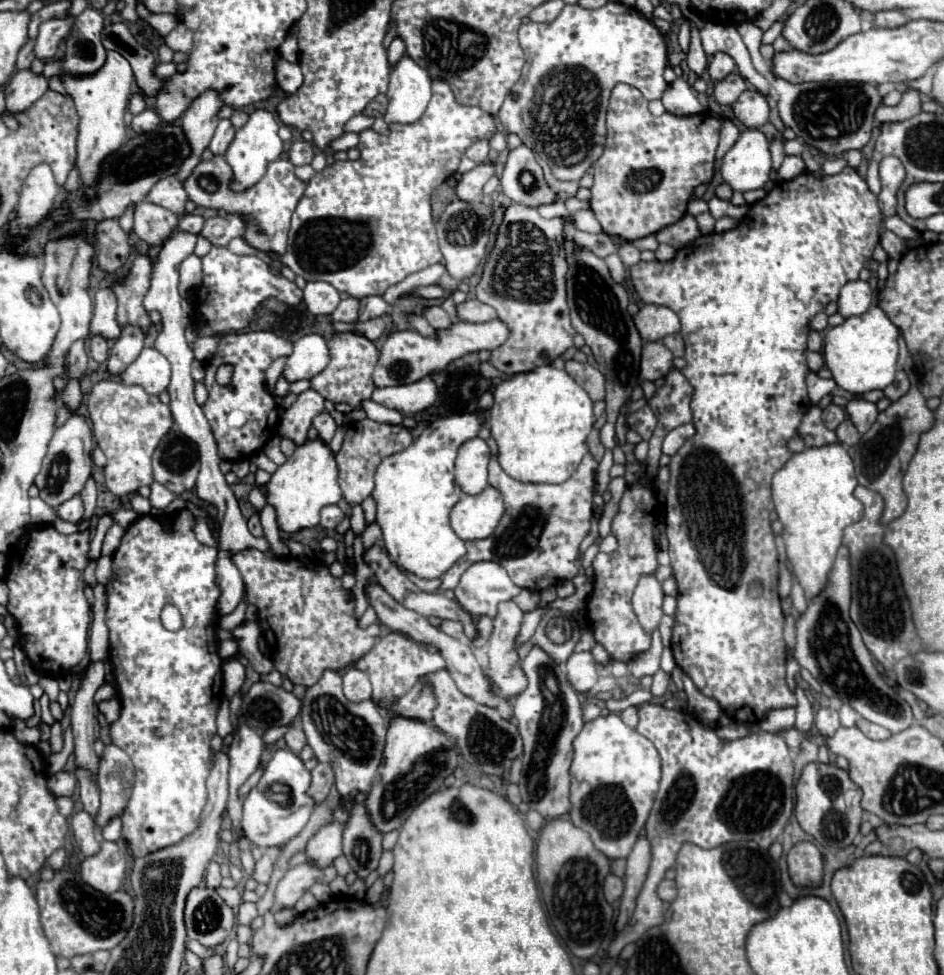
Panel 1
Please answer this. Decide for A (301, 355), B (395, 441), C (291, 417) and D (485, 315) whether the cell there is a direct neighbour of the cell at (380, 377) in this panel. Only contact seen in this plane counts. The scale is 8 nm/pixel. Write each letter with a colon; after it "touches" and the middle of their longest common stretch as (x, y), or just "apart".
A: apart
B: apart
C: apart
D: touches (478, 322)

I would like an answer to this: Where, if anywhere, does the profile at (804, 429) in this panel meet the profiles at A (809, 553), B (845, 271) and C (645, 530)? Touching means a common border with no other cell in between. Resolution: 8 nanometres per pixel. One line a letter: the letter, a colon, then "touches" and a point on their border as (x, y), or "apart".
A: touches (821, 445)
B: touches (798, 425)
C: apart

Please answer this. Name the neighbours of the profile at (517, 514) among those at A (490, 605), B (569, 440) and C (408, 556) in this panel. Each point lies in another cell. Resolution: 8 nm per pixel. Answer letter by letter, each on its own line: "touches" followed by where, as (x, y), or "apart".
A: touches (492, 561)
B: touches (536, 482)
C: touches (455, 561)

